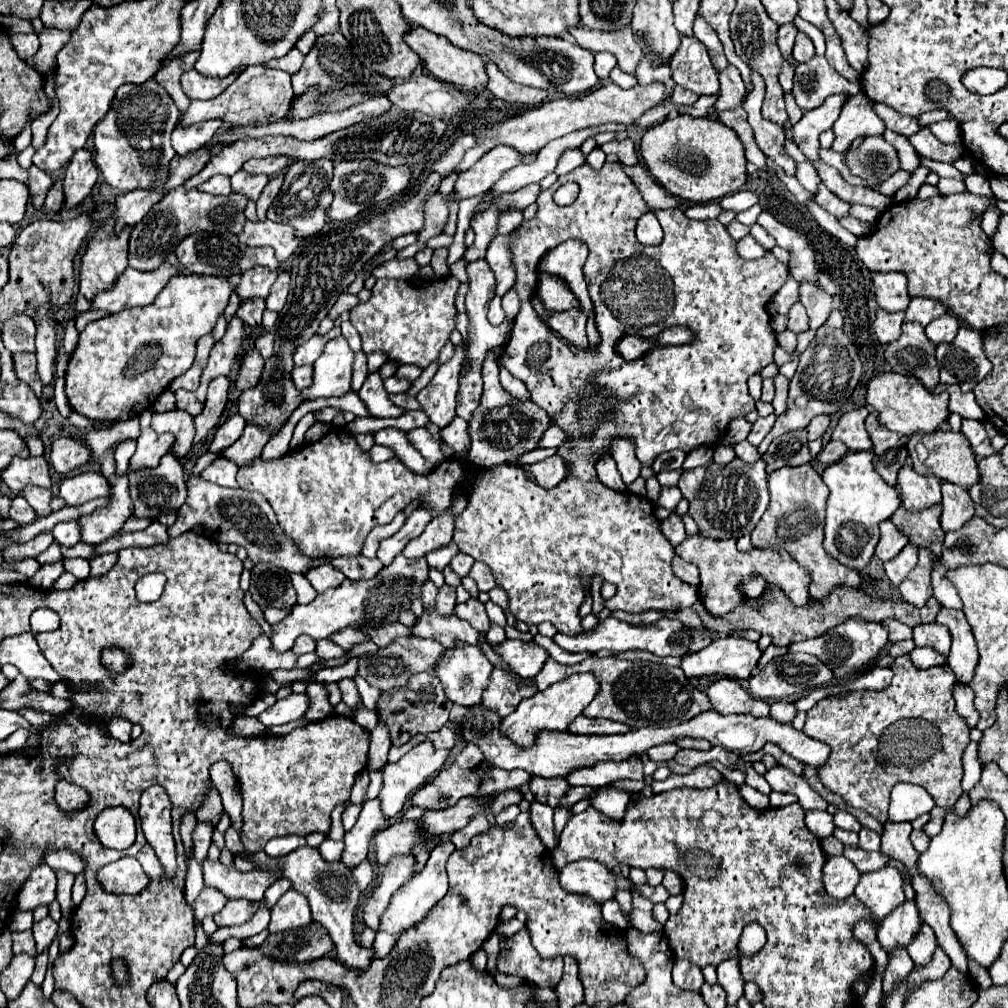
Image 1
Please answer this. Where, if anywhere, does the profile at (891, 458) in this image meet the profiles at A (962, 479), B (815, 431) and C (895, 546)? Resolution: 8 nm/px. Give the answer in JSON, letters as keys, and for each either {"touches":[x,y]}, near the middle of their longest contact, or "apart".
{"A":{"touches":[907,450]},"B":"apart","C":"apart"}

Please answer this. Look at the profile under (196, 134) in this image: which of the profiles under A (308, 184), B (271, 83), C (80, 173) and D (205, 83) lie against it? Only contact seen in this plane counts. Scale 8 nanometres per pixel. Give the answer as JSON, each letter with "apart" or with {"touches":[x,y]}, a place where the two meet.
{"A":"apart","B":{"touches":[205,120]},"C":"apart","D":"apart"}

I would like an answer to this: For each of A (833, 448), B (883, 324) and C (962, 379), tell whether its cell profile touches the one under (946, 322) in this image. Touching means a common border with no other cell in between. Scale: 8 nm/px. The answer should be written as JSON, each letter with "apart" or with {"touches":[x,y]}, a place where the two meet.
{"A":"apart","B":"apart","C":{"touches":[952,339]}}

